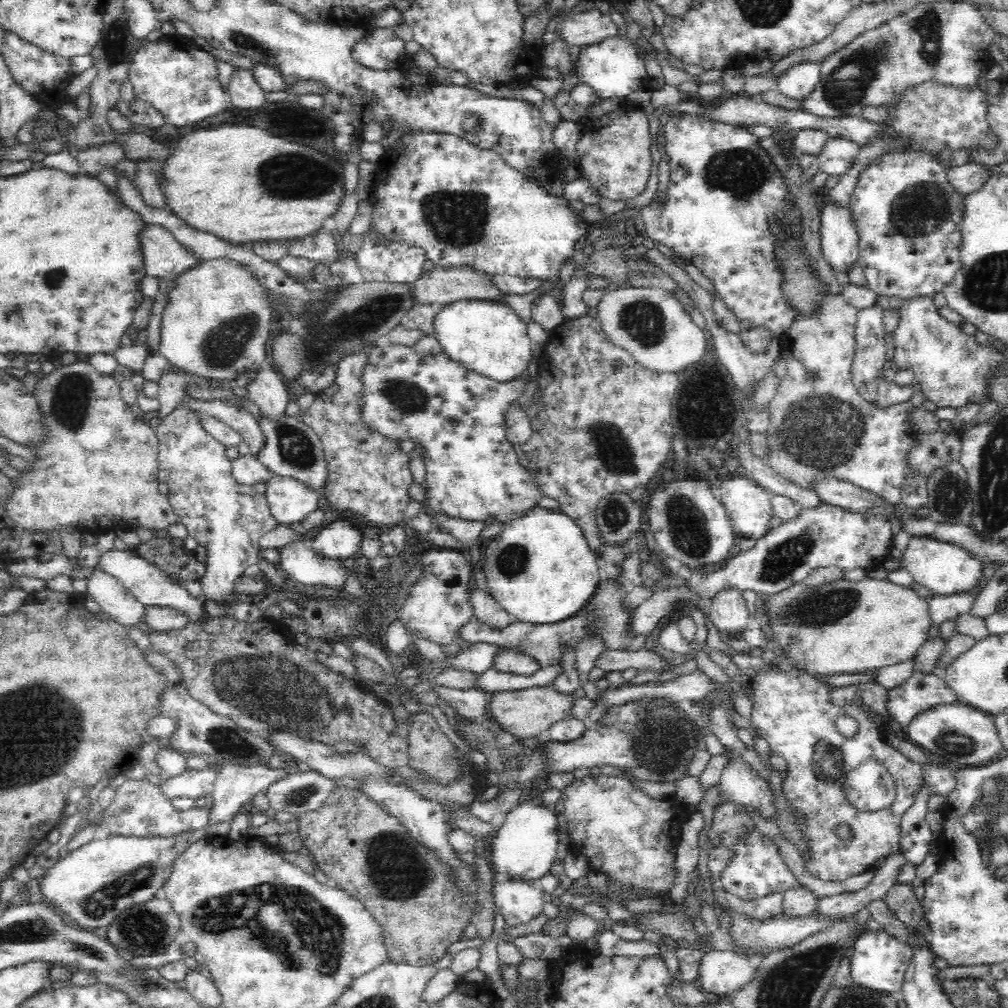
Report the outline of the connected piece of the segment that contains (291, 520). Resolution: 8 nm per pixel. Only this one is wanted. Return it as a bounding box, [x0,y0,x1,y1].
[265,474,320,527]

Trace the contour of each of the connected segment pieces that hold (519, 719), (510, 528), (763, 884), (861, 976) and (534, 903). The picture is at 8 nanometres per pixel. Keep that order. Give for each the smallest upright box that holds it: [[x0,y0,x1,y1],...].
[[490,686,580,739],[484,506,601,625],[721,832,796,897],[850,930,914,992],[490,878,543,926]]

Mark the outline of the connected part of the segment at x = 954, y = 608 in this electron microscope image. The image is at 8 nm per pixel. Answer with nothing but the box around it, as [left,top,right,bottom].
[927,594,976,628]

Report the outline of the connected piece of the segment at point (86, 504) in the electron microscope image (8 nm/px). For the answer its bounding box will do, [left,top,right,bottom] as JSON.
[6,361,180,534]

